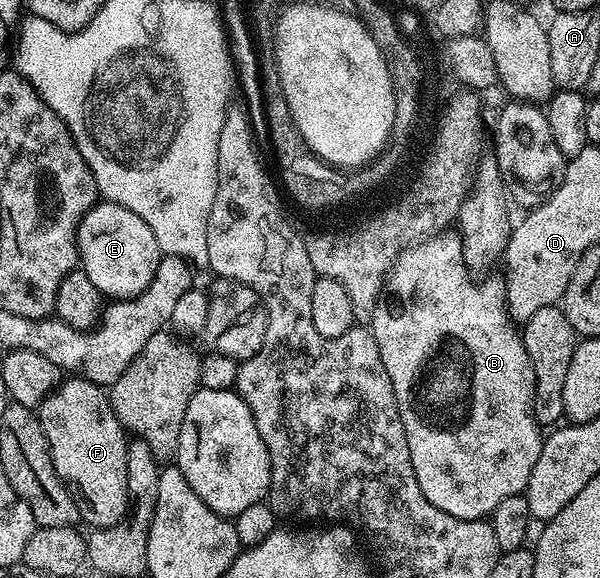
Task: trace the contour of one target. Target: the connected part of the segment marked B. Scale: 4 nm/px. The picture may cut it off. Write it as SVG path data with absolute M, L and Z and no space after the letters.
M438 231L433 235L427 235L407 246L395 257L393 265L384 277L384 292L375 302L374 311L368 318L368 328L376 339L380 359L384 359L384 371L388 371L388 379L392 379L392 391L396 395L396 407L404 423L408 451L412 455L412 467L416 471L416 483L420 483L420 491L424 491L432 507L440 507L440 511L456 515L456 519L477 521L489 518L496 503L508 499L508 495L525 494L532 467L540 457L544 437L543 434L538 434L540 426L534 417L534 368L528 359L528 351L522 342L519 326L510 318L506 309L506 290L503 282L482 281L477 285L470 278L471 270L462 258L461 236L457 232L448 232L450 231Z

